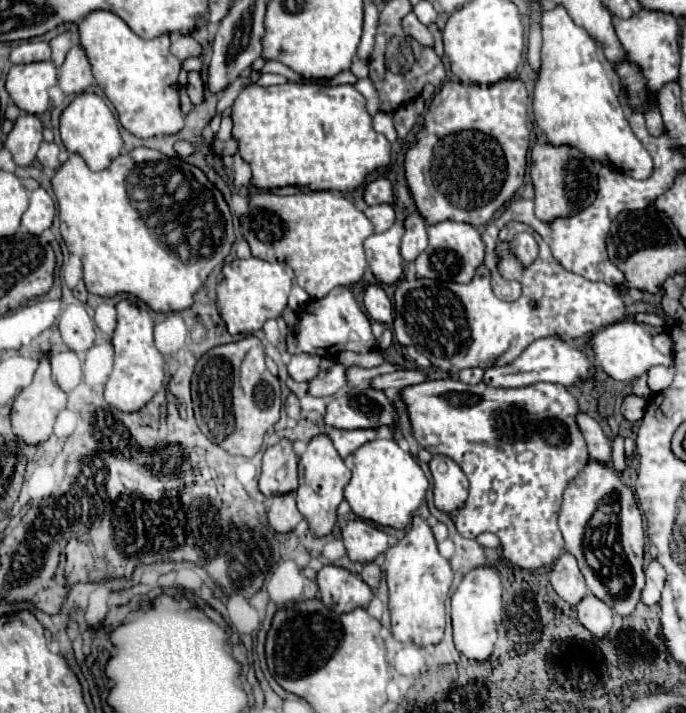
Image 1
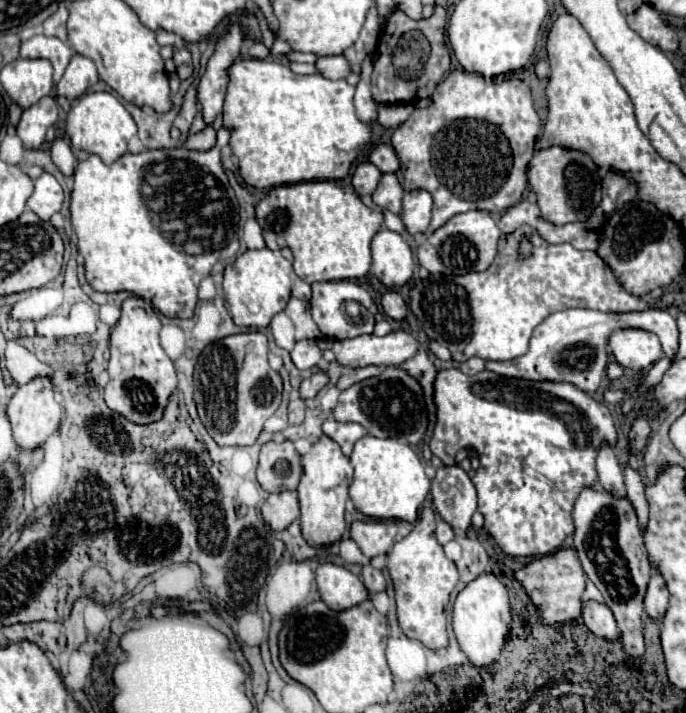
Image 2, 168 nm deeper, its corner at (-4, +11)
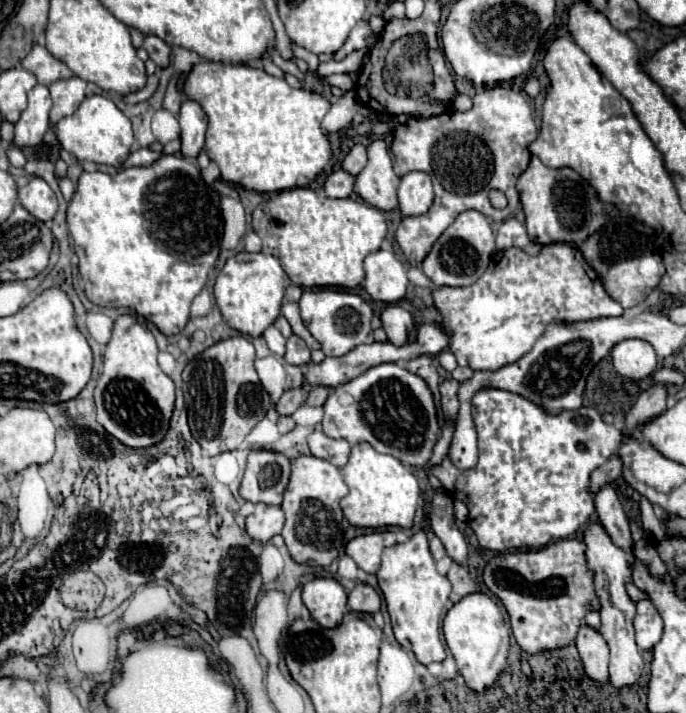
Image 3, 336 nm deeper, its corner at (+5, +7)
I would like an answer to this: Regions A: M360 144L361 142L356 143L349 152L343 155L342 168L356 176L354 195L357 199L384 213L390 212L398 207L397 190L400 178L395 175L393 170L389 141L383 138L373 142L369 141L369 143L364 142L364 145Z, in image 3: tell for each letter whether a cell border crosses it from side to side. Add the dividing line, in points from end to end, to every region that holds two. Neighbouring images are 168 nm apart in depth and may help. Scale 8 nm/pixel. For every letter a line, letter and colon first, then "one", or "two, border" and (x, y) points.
A: two, border (367, 143), (366, 163), (355, 175)

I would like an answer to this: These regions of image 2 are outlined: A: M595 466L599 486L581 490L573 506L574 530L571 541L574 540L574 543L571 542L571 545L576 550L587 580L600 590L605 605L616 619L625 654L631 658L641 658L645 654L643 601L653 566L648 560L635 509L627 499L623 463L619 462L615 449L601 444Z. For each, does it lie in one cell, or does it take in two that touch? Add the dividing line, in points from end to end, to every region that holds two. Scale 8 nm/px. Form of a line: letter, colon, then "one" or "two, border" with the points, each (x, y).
A: two, border (597, 487), (601, 487), (617, 497), (626, 498)

